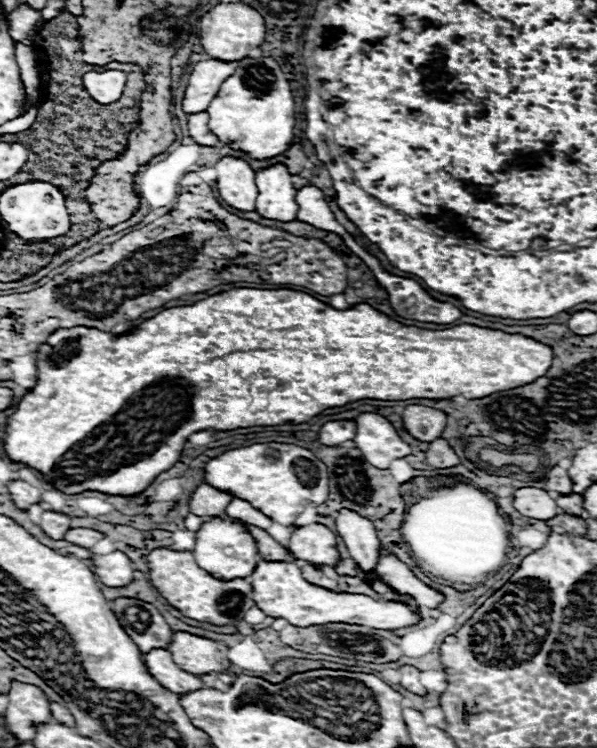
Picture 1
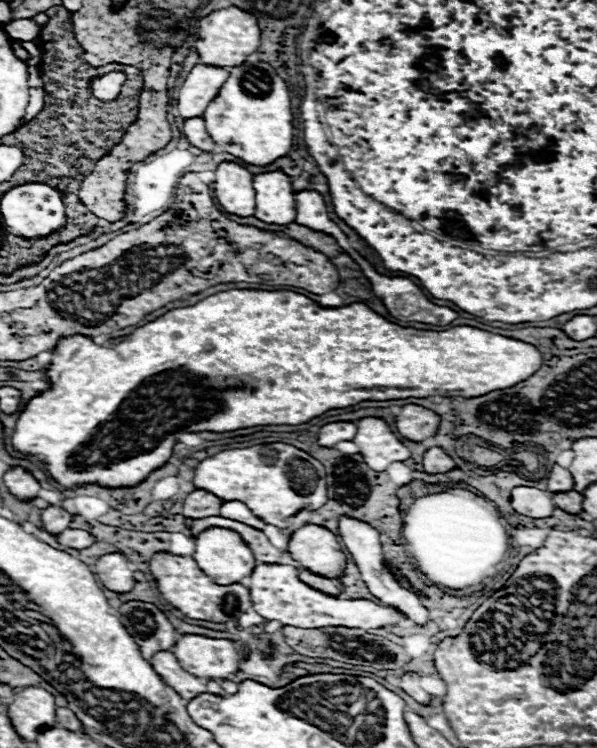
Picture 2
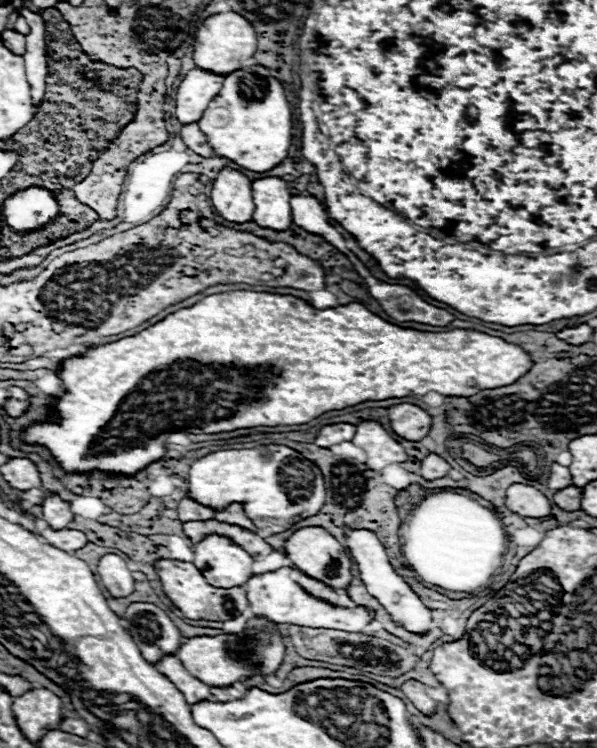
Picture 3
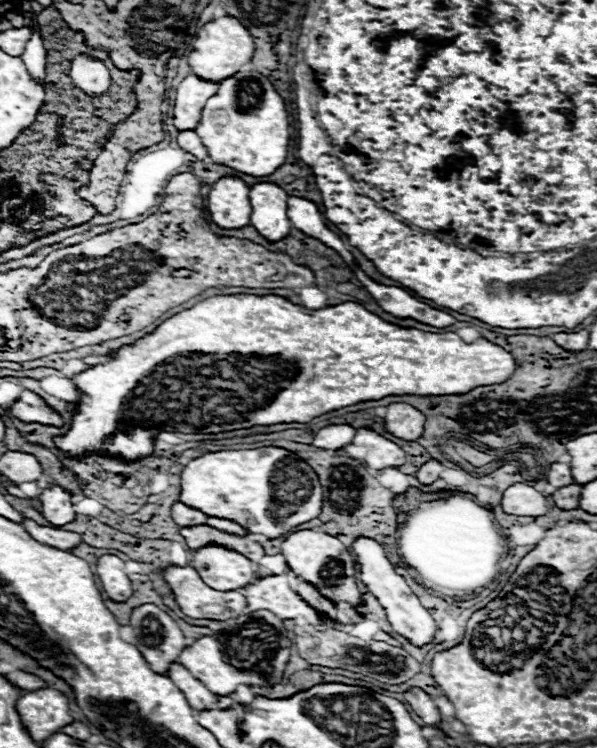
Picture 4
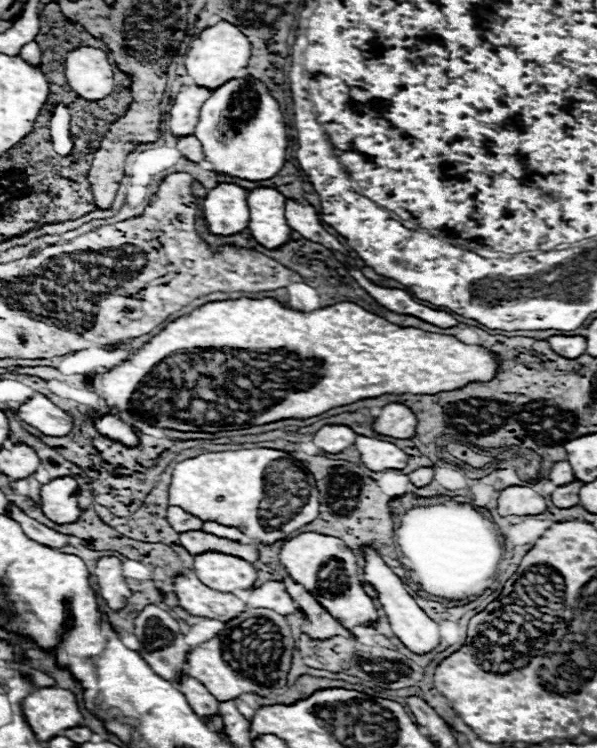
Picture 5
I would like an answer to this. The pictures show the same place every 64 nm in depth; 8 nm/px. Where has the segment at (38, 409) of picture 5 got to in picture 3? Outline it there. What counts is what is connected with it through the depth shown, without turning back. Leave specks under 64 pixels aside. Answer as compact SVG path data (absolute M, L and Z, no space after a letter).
M12 388L12 396L10 396L8 402L4 404L6 414L18 418L18 416L26 414L28 408L30 408L30 396L28 396L28 392L22 390L22 388Z

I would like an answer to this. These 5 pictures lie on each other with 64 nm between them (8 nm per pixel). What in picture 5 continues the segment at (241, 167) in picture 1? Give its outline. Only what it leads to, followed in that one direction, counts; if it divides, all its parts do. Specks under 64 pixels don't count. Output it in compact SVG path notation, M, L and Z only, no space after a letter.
M220 184L208 192L202 212L210 234L234 236L248 228L246 190L236 184Z

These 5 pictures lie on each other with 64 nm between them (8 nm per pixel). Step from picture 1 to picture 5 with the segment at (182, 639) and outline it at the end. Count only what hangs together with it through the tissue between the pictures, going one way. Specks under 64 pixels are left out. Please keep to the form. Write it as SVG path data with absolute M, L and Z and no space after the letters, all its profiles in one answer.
M246 610L238 618L226 622L212 640L196 646L188 654L188 674L200 680L218 702L236 700L242 694L268 696L270 692L284 688L292 664L294 638L292 630L282 614L274 610Z

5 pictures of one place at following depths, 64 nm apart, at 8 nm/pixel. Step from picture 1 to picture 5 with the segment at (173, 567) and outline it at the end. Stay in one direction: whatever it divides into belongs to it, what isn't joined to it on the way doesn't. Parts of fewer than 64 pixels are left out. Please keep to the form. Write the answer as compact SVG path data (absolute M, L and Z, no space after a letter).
M182 574L174 580L174 590L180 606L192 614L212 620L232 620L246 610L246 604L234 594L220 594L204 586L194 574Z

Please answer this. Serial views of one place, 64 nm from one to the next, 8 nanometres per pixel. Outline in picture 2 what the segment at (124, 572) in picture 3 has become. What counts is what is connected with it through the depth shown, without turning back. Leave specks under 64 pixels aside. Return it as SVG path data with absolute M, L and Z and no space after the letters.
M114 552L100 556L96 562L96 574L100 582L116 594L124 594L134 588L134 576L128 568L128 558L122 554Z

